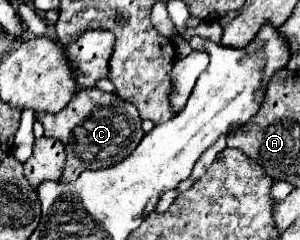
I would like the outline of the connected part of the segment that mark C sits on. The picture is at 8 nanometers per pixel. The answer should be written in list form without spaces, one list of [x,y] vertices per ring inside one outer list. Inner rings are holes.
[[[98,88],[78,90],[64,110],[58,114],[38,114],[36,118],[44,124],[44,136],[58,138],[66,146],[66,166],[60,182],[74,182],[84,170],[108,168],[122,162],[144,136],[136,106]]]

